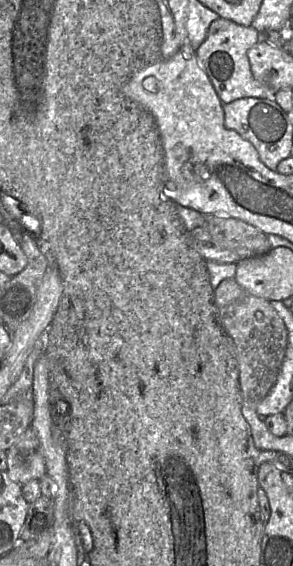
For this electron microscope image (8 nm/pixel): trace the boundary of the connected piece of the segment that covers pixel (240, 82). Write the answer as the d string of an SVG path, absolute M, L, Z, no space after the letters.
M221 17L210 24L207 36L196 50L196 55L223 104L249 97L273 100L277 91L255 80L247 55L247 51L260 40L261 33L251 26L243 26Z

